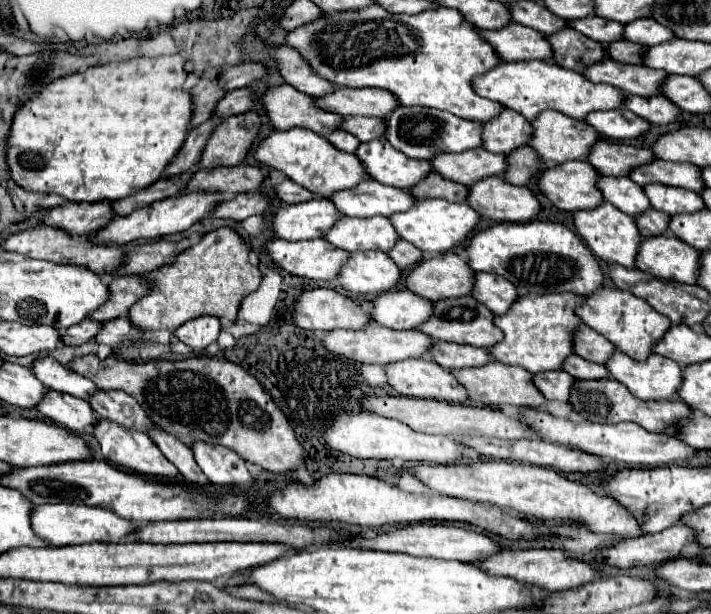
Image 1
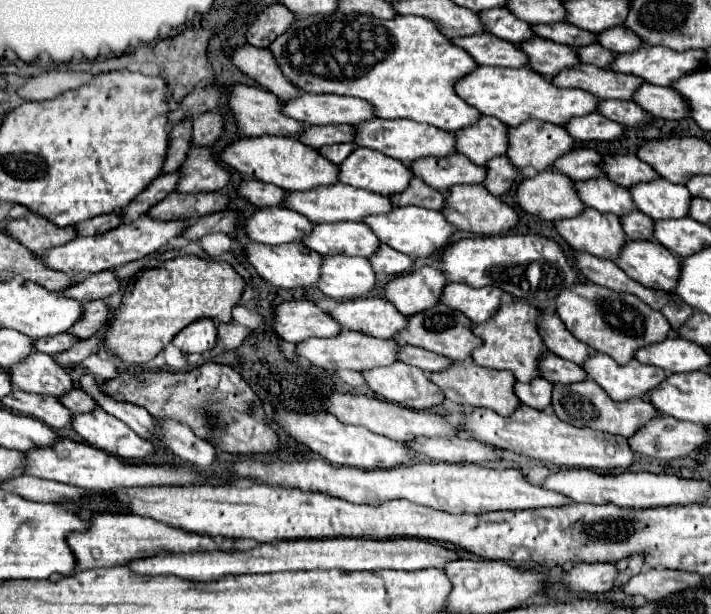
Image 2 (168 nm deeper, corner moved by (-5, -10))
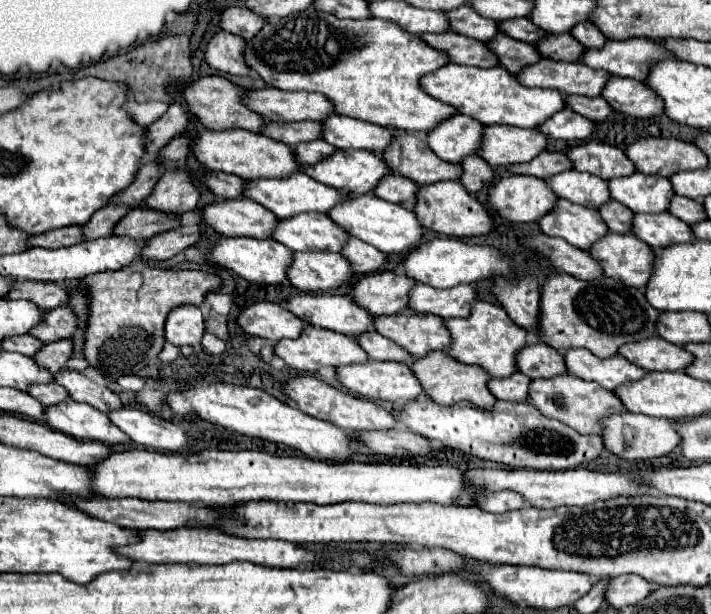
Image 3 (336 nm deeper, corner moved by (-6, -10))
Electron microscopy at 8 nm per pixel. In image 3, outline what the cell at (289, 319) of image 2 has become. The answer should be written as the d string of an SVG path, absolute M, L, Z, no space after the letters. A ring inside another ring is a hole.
M258 302L248 306L240 312L236 322L246 334L272 342L278 342L282 338L296 338L306 326L306 322L292 316L284 306L272 302Z

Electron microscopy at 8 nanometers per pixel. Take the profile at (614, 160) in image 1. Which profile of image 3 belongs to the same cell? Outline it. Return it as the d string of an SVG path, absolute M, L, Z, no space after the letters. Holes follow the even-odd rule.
M540 152L526 164L514 164L508 166L508 172L512 174L530 174L536 178L550 178L554 174L560 174L564 170L570 170L572 164L562 152Z

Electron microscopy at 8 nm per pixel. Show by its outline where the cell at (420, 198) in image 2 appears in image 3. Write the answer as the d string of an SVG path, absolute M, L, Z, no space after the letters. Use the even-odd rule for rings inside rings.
M392 174L384 180L380 180L380 184L376 186L376 196L380 196L382 200L406 206L408 210L414 210L416 204L416 184L400 174Z

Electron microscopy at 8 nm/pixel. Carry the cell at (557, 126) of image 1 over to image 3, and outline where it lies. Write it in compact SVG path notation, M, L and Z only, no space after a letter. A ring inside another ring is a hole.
M484 126L480 148L476 154L492 168L496 168L516 162L528 162L542 150L546 150L546 144L548 138L538 130Z

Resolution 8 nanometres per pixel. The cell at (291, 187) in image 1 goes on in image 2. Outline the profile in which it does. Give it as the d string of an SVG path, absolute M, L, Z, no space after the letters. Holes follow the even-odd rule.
M249 180L239 186L239 192L259 208L271 208L271 206L283 206L287 192L275 184L259 182L259 180Z

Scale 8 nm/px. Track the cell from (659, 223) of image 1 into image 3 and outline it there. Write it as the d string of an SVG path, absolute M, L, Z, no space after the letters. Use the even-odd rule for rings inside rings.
M608 200L608 204L602 204L602 208L598 208L602 220L606 222L608 230L616 232L616 234L628 234L630 232L630 224L632 224L632 212L628 208L624 208L620 202L616 200Z

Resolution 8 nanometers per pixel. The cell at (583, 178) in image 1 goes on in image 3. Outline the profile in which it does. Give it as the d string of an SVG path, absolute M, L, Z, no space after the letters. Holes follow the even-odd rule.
M504 176L488 188L490 206L510 222L536 222L554 208L556 200L556 194L536 176Z

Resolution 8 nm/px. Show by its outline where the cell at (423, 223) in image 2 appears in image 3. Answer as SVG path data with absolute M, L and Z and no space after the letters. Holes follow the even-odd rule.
M372 192L360 196L348 194L348 200L344 200L344 204L336 204L336 208L332 208L332 212L326 212L326 216L334 224L344 228L350 236L374 244L374 248L378 248L380 252L408 252L420 244L424 234L424 228L420 228L420 222L416 220L412 210L386 202Z

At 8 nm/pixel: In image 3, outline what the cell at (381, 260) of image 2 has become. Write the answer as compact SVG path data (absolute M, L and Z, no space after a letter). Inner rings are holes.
M348 240L348 244L344 244L344 252L342 256L352 264L352 270L356 274L368 274L374 272L378 268L384 266L384 254L380 250L376 250L374 246L362 242L362 240Z

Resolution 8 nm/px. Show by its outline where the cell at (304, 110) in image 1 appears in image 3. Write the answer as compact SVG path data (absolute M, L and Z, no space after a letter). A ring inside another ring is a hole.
M204 76L182 88L182 96L184 96L184 102L188 104L190 114L196 116L208 130L244 128L250 132L258 132L260 126L264 124L264 120L262 120L262 116L256 116L254 112L250 112L250 108L246 108L242 104L240 92L242 92L240 86L228 82L222 76Z

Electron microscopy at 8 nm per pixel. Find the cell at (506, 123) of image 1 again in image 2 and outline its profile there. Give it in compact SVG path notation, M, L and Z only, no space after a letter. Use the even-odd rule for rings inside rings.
M481 116L477 124L457 132L457 152L479 166L485 166L495 156L503 156L507 152L507 124Z

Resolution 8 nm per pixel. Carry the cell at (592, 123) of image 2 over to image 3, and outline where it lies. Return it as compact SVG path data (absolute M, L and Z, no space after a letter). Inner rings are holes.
M562 108L544 120L544 124L536 126L536 130L556 140L586 140L594 132L594 122L588 122L584 116L572 112L570 108Z

